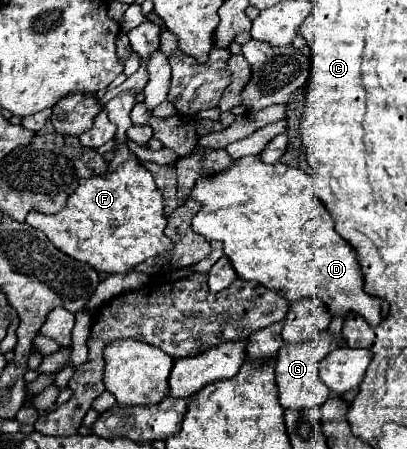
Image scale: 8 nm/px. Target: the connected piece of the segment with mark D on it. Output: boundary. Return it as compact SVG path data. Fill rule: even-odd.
M244 156L234 160L234 166L230 166L230 170L222 170L222 174L202 174L202 178L194 184L190 198L202 204L200 212L192 218L192 230L208 242L222 240L224 256L228 256L242 280L282 290L288 302L310 296L328 306L334 316L342 316L352 310L368 324L378 324L382 316L388 314L388 308L380 308L380 298L364 292L364 276L356 250L334 230L334 220L322 200L314 194L314 180L308 172L282 162L266 164L260 156Z

